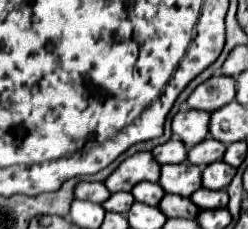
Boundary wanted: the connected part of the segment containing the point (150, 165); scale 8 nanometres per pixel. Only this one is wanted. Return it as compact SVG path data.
M138 151L118 165L118 169L104 181L110 193L132 191L140 181L158 181L160 165L154 161L150 151Z

